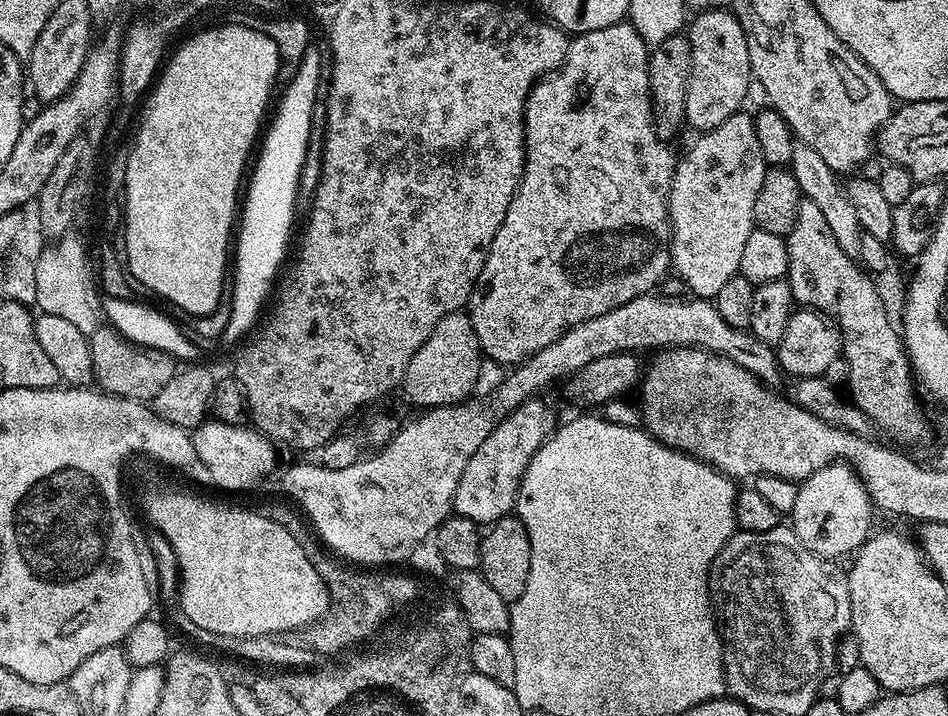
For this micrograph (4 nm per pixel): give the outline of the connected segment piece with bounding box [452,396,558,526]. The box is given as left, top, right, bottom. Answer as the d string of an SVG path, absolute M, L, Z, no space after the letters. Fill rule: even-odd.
M540 396L532 397L511 415L505 416L478 448L478 454L470 458L452 499L455 515L472 519L479 526L491 526L515 509L516 495L520 492L520 483L532 456L558 424L555 410L542 399Z

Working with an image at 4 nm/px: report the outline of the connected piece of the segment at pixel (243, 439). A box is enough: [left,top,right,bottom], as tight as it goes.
[191,418,277,492]

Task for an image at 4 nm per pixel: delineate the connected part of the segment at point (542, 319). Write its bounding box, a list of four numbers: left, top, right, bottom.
[466,22,678,366]

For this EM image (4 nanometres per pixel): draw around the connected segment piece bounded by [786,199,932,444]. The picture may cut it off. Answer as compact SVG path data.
M803 199L798 206L797 221L787 237L788 242L788 285L792 288L792 299L797 305L814 308L831 316L842 333L842 357L850 364L850 374L846 383L847 395L851 402L867 414L877 429L885 428L896 440L904 444L924 444L932 436L932 428L924 417L918 401L912 397L914 377L912 365L908 362L908 351L899 331L892 329L888 321L888 312L884 309L884 300L876 289L871 275L853 257L848 256L830 234L830 226L826 222L822 210L814 206L814 202Z

